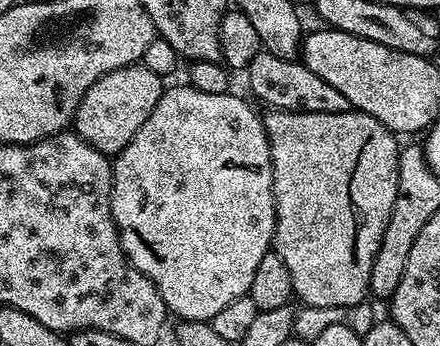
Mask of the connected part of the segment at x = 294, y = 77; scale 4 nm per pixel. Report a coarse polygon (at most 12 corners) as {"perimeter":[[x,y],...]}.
{"perimeter":[[261,49],[245,72],[276,111],[341,113],[348,99],[303,62]]}

